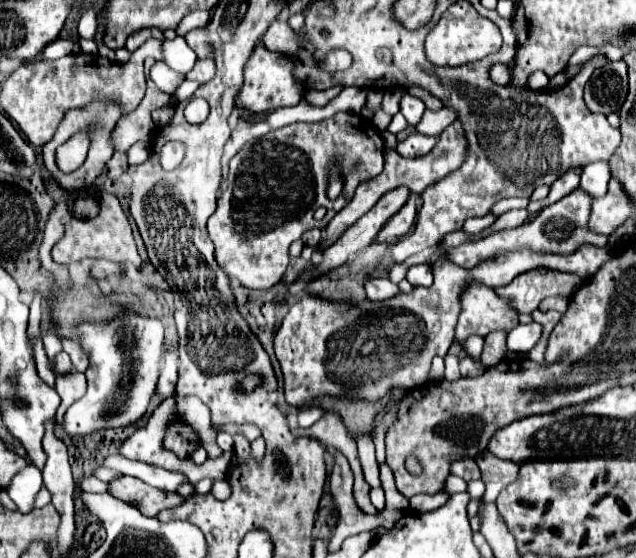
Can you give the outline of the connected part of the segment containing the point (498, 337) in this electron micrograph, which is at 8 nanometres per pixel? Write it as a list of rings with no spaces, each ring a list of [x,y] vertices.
[[[494,331],[486,337],[486,345],[484,345],[484,351],[482,351],[482,357],[480,357],[484,367],[492,367],[492,365],[496,365],[498,361],[504,359],[506,337],[508,337],[506,331]]]

